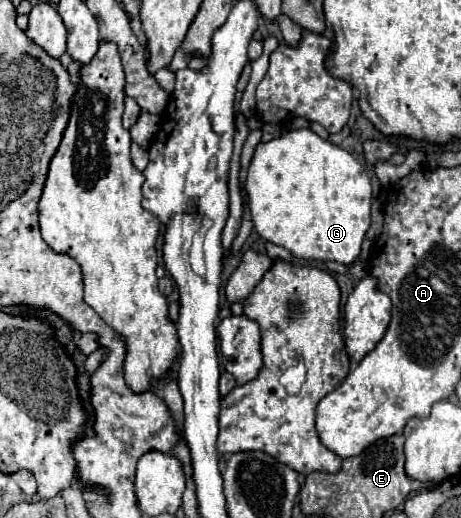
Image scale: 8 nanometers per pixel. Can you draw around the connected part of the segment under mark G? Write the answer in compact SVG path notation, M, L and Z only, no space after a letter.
M293 129L277 139L259 143L247 169L245 191L255 231L263 239L285 247L299 259L337 261L349 265L359 257L361 241L371 223L371 181L365 167L329 139L321 139L311 129Z

